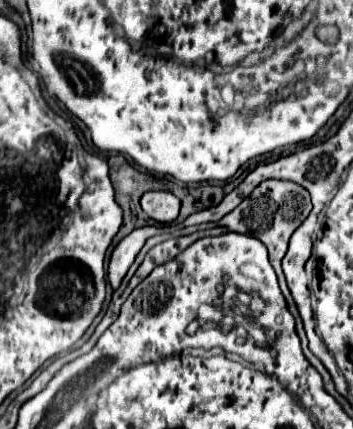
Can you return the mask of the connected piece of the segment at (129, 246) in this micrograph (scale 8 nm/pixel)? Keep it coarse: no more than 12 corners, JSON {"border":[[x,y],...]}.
{"border":[[164,226],[136,228],[112,252],[108,280],[114,290],[150,236]]}

